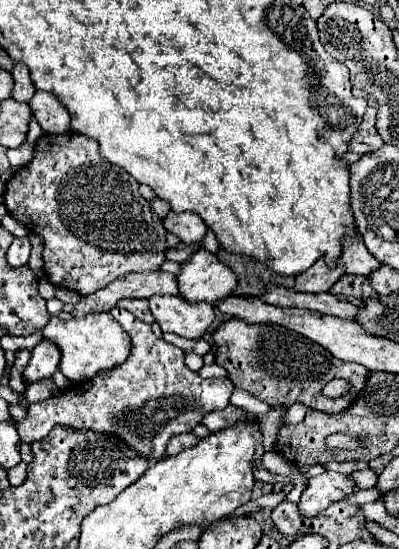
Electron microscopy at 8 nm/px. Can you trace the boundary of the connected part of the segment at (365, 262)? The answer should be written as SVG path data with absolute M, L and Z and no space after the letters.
M360 233L356 237L344 239L344 249L342 249L340 259L342 259L344 267L346 267L346 273L352 273L352 275L370 277L380 267L380 263L368 253Z

